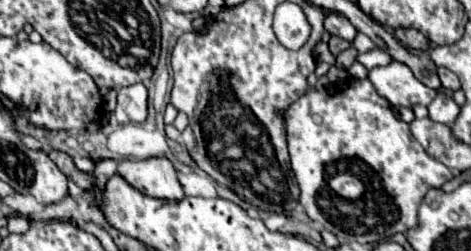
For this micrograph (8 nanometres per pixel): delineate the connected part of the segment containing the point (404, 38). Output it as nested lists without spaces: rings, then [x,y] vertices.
[[[398,28],[396,32],[394,32],[394,36],[402,42],[402,44],[406,44],[406,46],[410,46],[410,48],[416,48],[416,50],[422,50],[422,52],[428,52],[428,38],[424,36],[424,34],[420,34],[418,30],[410,30],[410,28]]]

